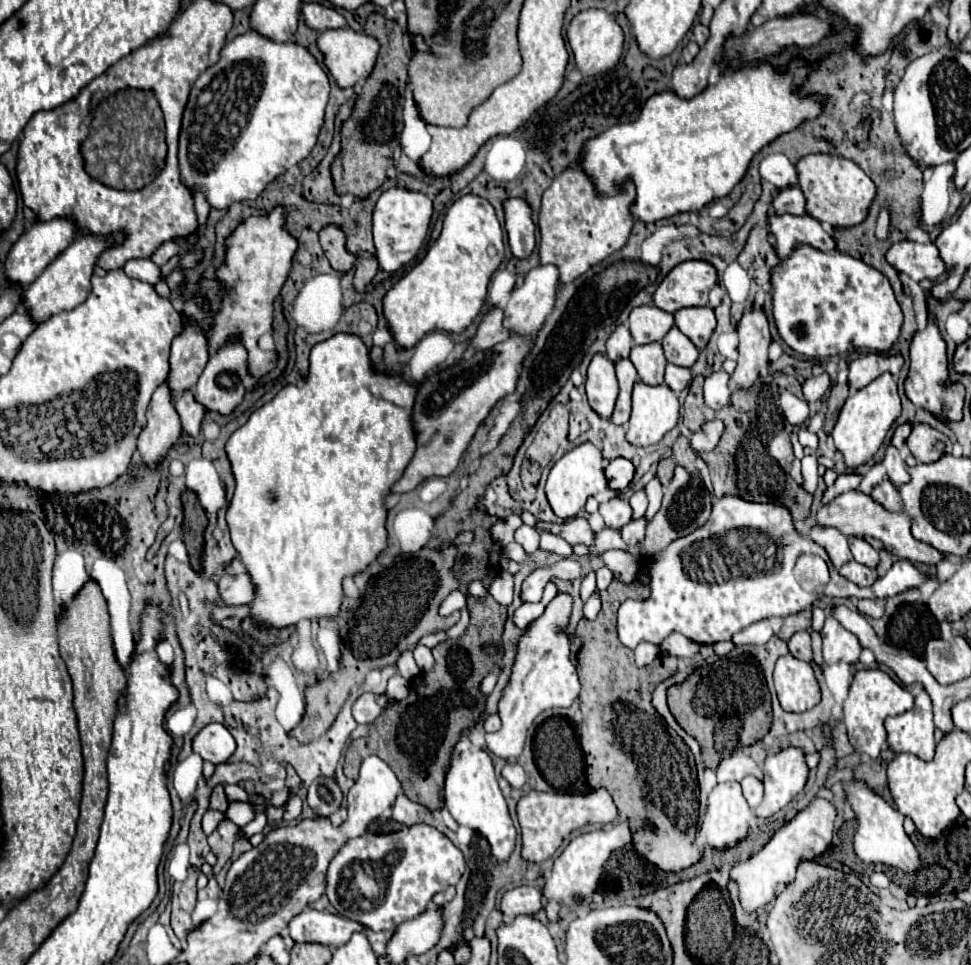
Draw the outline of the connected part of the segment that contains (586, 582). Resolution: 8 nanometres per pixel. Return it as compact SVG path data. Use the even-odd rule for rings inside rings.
M589 571L585 577L583 577L583 583L581 583L581 597L583 601L587 601L587 597L595 591L595 571Z

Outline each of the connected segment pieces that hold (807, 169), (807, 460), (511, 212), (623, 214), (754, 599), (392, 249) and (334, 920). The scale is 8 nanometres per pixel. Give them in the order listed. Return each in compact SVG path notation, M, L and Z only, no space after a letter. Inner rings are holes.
M807 155L797 163L797 173L807 199L807 213L817 221L829 223L835 229L847 229L867 217L867 209L875 197L875 185L853 161L833 155Z
M805 455L801 460L801 471L803 477L805 477L805 483L803 483L803 489L813 493L815 487L817 487L818 475L818 461L817 455Z
M507 197L503 201L505 229L509 245L515 257L527 257L535 247L535 223L533 209L525 197Z
M579 163L567 167L551 187L543 193L543 205L539 211L539 261L541 265L555 265L559 271L559 285L575 281L587 273L595 263L603 261L611 253L619 251L629 237L633 219L629 215L629 203L635 197L633 183L627 183L625 193L613 197L597 197L589 179L579 169Z
M723 495L715 501L713 513L709 521L689 533L687 537L675 539L665 551L657 553L653 557L653 579L651 579L651 595L647 601L635 601L627 599L619 607L619 619L617 619L617 631L619 639L625 647L635 649L641 641L651 641L655 645L661 645L661 641L673 633L681 631L685 637L689 637L695 643L717 643L717 641L729 641L735 631L741 631L749 627L751 623L757 623L767 617L787 617L793 613L799 613L803 609L809 609L813 601L821 597L891 597L897 595L909 587L917 587L919 583L927 581L929 575L919 573L909 561L895 561L893 567L887 571L885 577L879 577L871 587L859 587L845 577L839 575L839 571L831 565L829 555L823 547L819 547L809 537L797 533L793 527L791 513L781 503L753 503L745 501L737 495ZM803 553L815 553L821 555L831 571L831 581L823 589L823 593L807 593L799 587L799 583L793 577L793 571L787 571L787 565L795 565L797 557Z
M393 187L381 193L373 209L373 239L377 249L377 261L383 271L393 273L399 267L413 261L413 257L419 253L427 237L431 215L433 215L433 201L421 191Z
M305 909L289 921L289 935L295 943L323 943L331 949L349 941L351 933L363 931L365 927L357 921L333 915L329 911Z

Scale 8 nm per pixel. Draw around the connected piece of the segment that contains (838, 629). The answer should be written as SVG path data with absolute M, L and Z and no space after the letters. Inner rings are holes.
M827 615L825 625L821 629L823 637L823 659L827 665L837 663L837 661L847 661L855 663L861 653L859 639L847 631L833 615Z

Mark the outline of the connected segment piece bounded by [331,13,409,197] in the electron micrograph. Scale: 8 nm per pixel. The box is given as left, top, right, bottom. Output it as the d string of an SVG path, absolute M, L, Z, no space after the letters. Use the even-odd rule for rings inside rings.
M379 13L369 15L365 23L365 33L375 37L381 43L381 51L375 63L373 73L363 85L361 95L355 101L351 117L343 123L341 129L341 151L331 165L331 175L335 191L339 195L351 193L355 197L367 197L371 191L379 189L387 179L387 167L393 159L395 143L399 145L399 133L403 127L403 103L405 103L405 85L407 85L407 51L403 47L403 29L385 19Z

